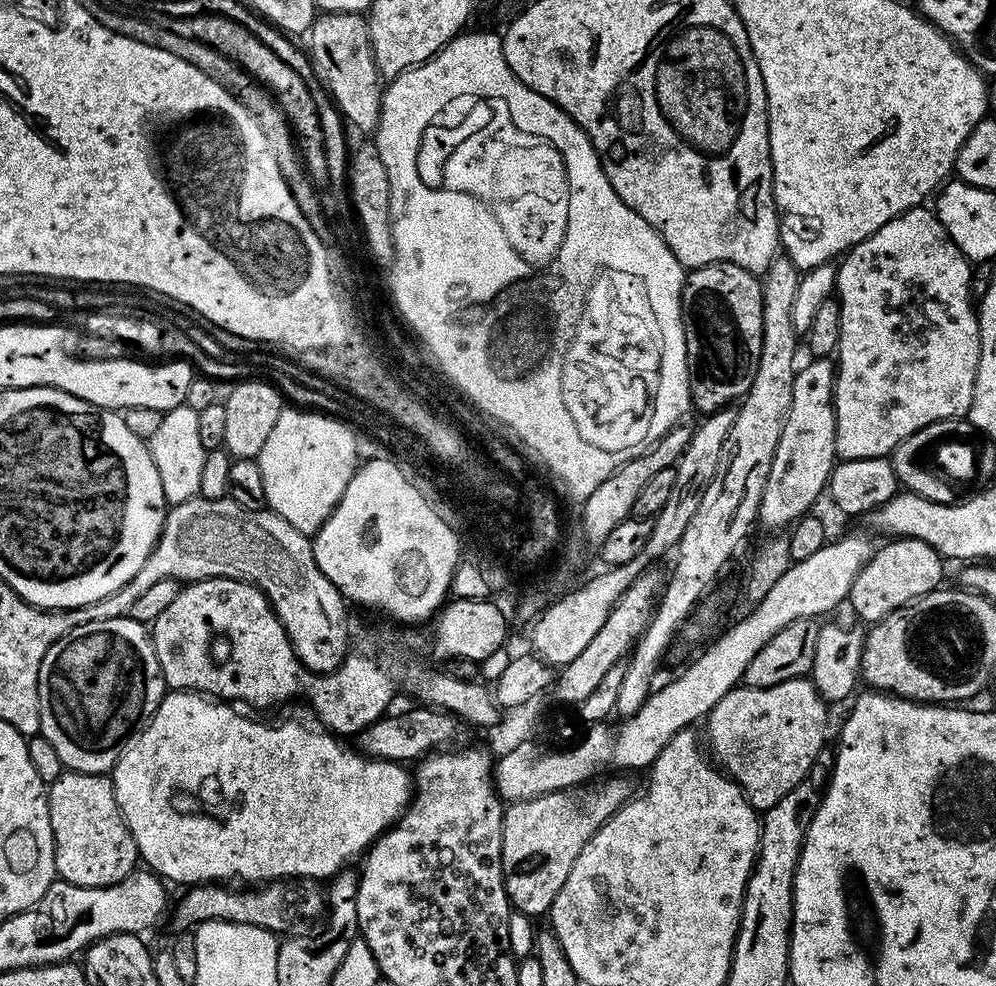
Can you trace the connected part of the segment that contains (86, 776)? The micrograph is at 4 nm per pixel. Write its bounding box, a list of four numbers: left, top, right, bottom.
[48,770,138,888]

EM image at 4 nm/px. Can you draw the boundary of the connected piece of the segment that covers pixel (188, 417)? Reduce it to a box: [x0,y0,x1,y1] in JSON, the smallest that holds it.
[146,403,206,505]

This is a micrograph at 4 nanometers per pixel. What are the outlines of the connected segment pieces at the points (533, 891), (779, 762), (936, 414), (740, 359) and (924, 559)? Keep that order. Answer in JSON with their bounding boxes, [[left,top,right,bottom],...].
[[502,780,634,918],[706,678,829,810],[832,207,980,460],[680,262,764,414],[847,538,945,625]]

